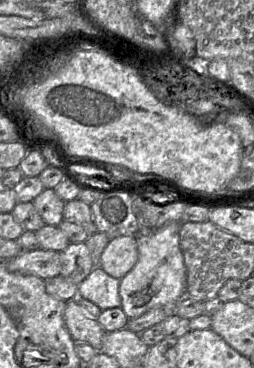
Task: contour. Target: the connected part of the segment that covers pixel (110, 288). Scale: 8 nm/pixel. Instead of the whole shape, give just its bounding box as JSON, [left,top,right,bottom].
[77,266,121,310]

